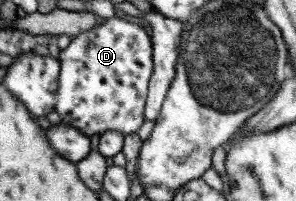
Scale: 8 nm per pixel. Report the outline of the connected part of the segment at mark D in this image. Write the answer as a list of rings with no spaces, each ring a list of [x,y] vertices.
[[[120,17],[108,18],[100,26],[72,38],[70,44],[60,52],[60,89],[56,97],[56,109],[63,124],[79,128],[89,137],[106,131],[120,131],[124,134],[138,132],[146,122],[146,106],[149,99],[150,80],[154,75],[153,36],[135,23]]]

